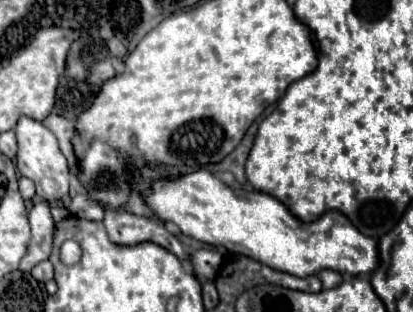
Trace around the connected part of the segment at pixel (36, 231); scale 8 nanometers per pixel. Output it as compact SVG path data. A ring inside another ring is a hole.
M47 201L33 203L29 211L29 225L31 225L31 241L27 245L25 257L21 259L21 265L19 265L21 271L31 271L37 263L45 261L51 253L55 221L51 217Z

